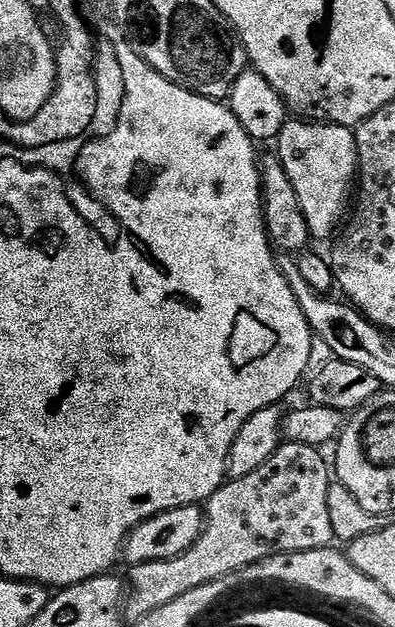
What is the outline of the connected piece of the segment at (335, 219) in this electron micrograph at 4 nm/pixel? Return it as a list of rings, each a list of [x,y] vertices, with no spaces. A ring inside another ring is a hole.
[[[289,120],[285,128],[281,128],[278,146],[279,163],[285,172],[289,172],[289,180],[297,192],[297,200],[301,200],[301,212],[305,212],[305,224],[309,224],[312,239],[330,239],[340,229],[348,213],[353,187],[357,182],[359,157],[354,129],[350,126],[333,126],[329,122]]]

